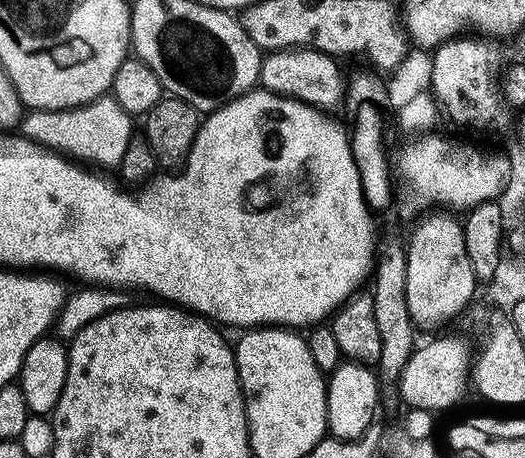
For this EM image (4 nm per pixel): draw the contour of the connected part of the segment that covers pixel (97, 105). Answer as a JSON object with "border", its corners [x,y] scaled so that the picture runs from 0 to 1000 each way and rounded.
{"border":[[[204,203],[192,216],[177,216],[156,234],[139,234],[120,242],[76,242],[59,240],[44,249],[38,271],[38,286],[48,301],[63,312],[80,312],[86,321],[95,321],[101,330],[116,330],[122,338],[131,338],[143,352],[154,352],[164,360],[177,360],[187,369],[223,367],[236,343],[236,325],[244,325],[250,303],[257,301],[257,262],[236,236],[219,221],[215,205]]]}

